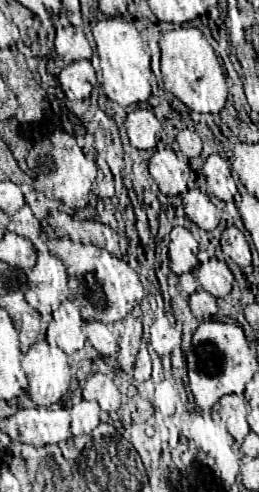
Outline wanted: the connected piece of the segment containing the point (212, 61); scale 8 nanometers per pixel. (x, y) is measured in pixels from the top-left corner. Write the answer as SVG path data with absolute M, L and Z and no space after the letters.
M190 26L174 28L162 36L160 50L162 50L164 88L194 112L218 114L226 104L228 86L226 86L224 70L214 54L214 48L204 38L204 34Z

